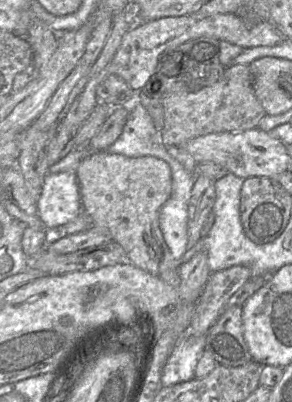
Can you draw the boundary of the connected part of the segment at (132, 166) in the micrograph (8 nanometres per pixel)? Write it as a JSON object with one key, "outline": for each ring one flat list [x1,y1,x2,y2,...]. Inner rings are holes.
{"outline":[[99,150,94,151,79,164,76,177,82,210,90,217,92,224,104,227,110,232,111,241,123,247,131,264,179,288,179,262,173,258,159,224,160,210,169,199,172,190,172,176,168,164,154,157,131,158]]}

